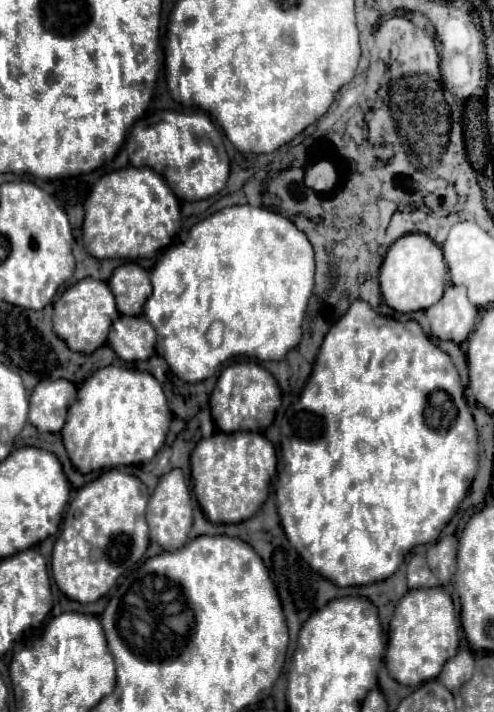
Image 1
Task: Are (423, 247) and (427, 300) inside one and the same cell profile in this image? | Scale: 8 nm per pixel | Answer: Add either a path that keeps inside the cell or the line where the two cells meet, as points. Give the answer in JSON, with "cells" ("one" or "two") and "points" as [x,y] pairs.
{"cells":"one","points":[[424,273]]}

